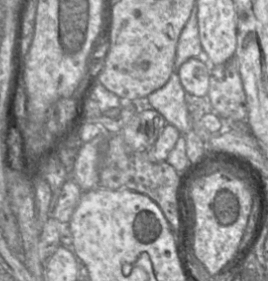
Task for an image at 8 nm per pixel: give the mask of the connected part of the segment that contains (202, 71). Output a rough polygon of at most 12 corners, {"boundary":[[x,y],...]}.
{"boundary":[[192,57],[178,70],[184,91],[204,97],[211,65]]}

